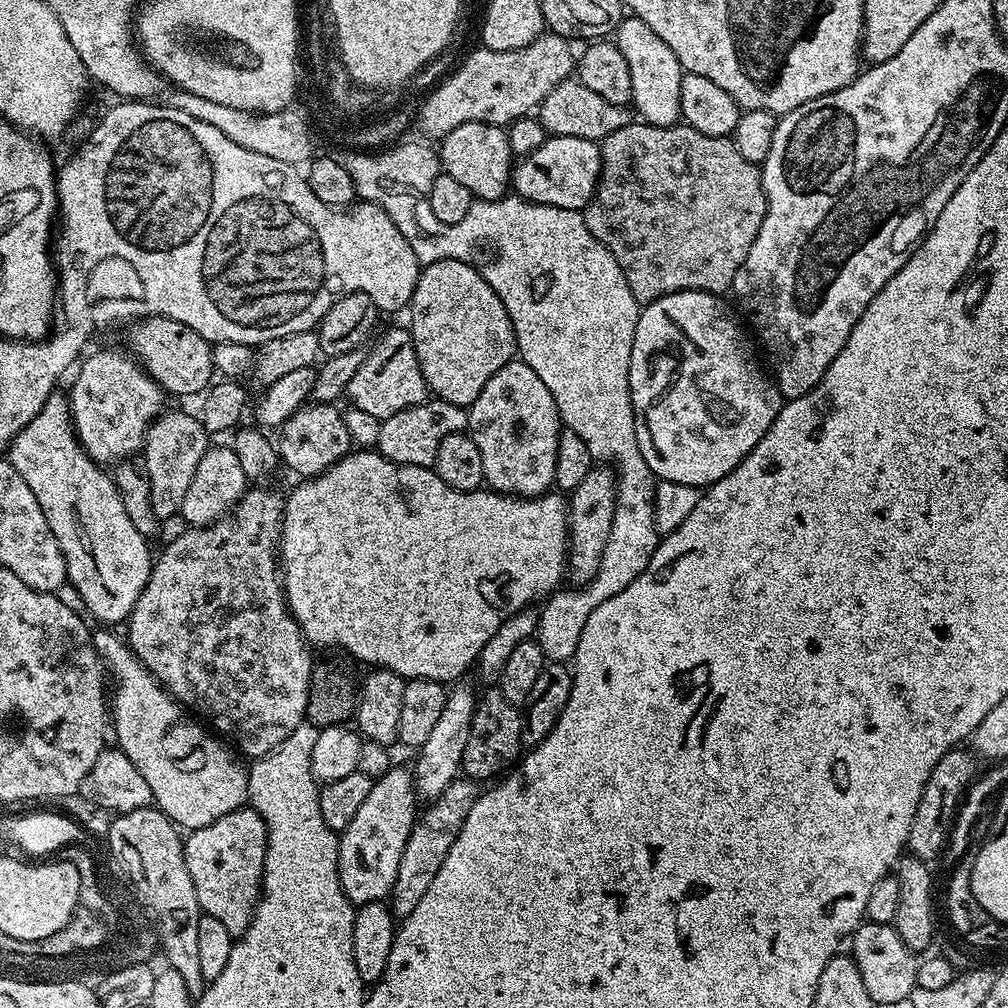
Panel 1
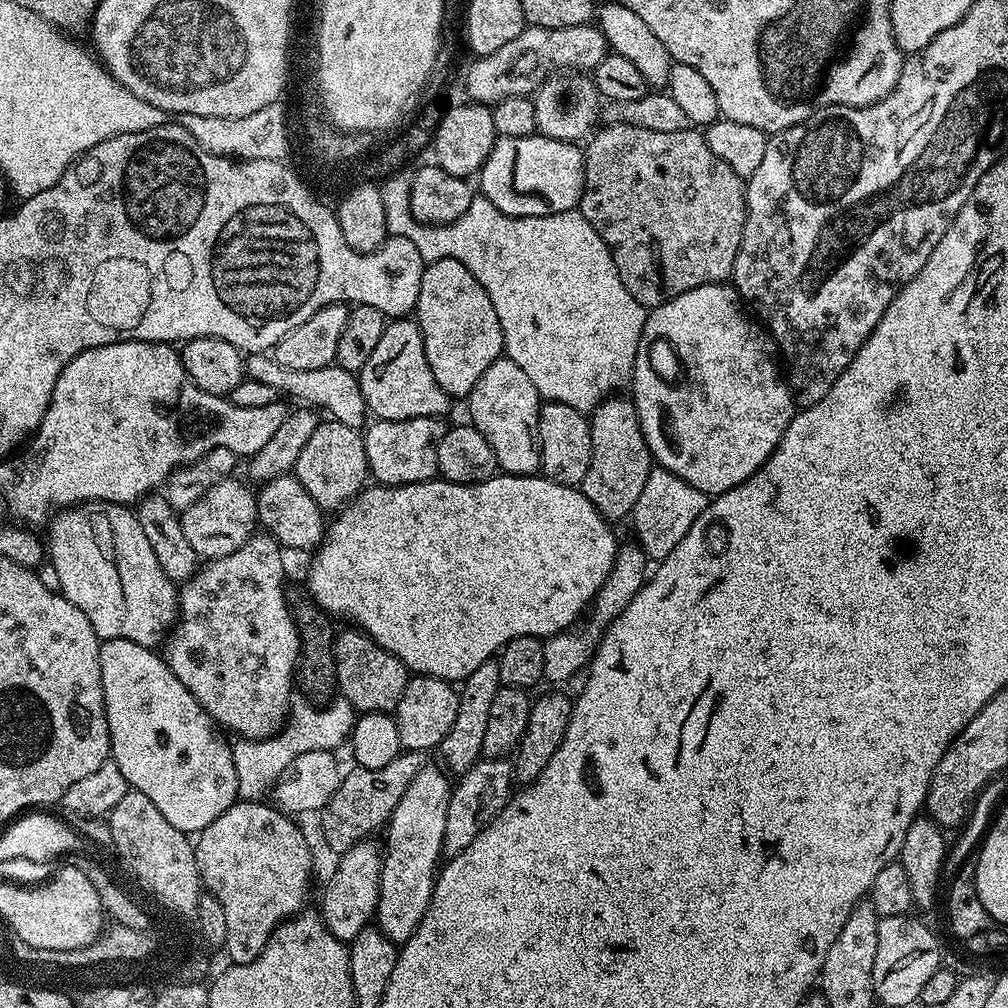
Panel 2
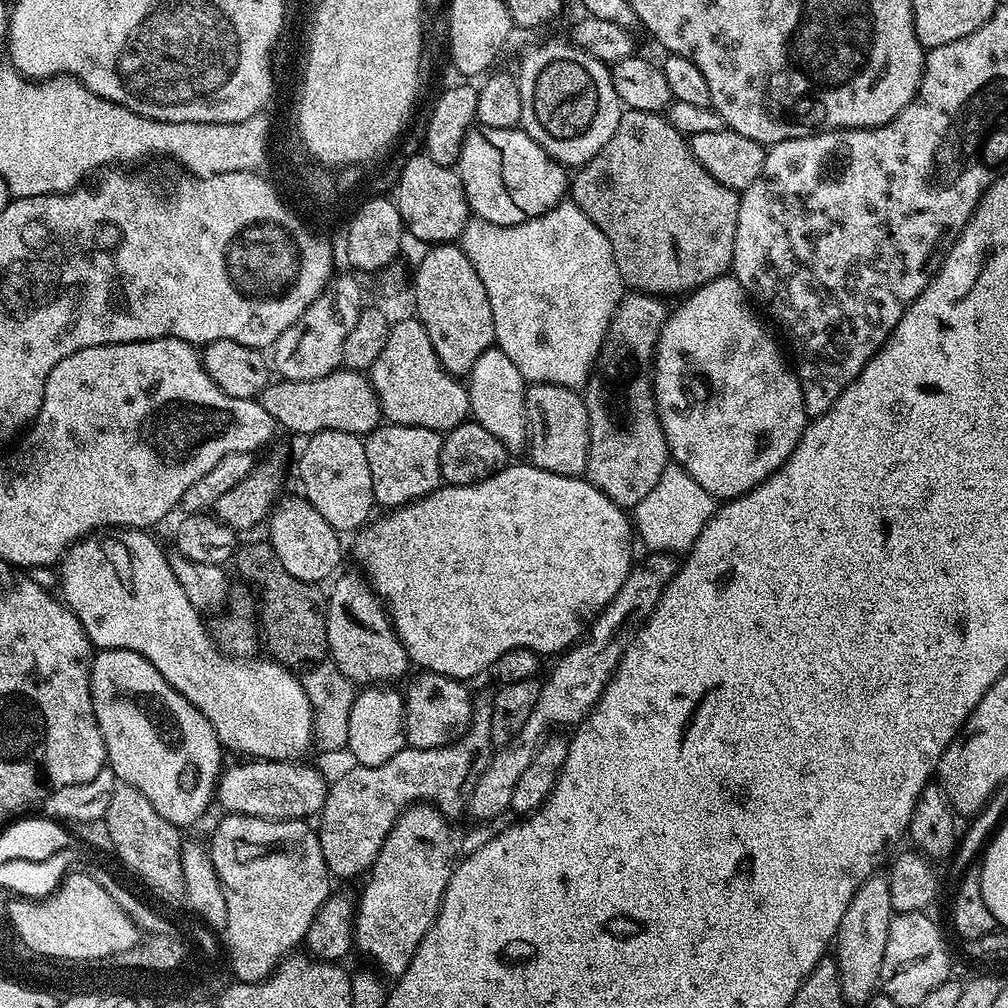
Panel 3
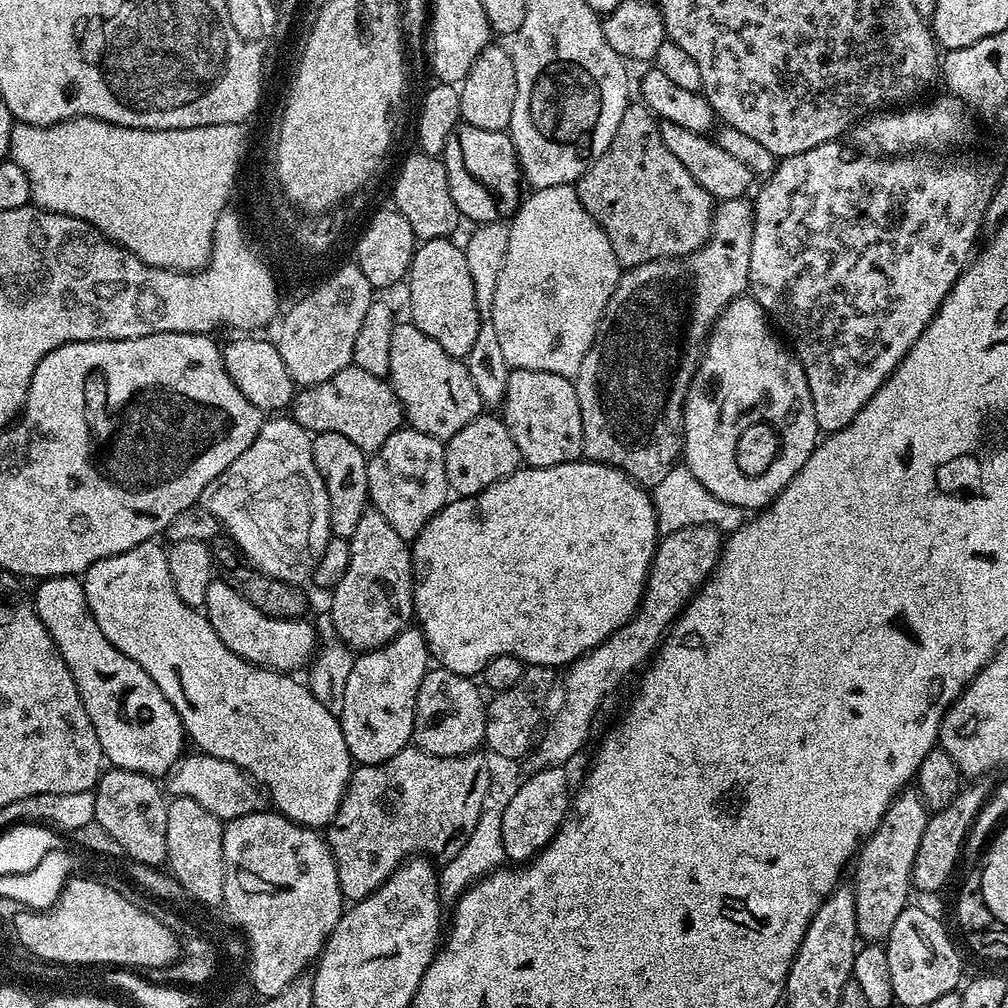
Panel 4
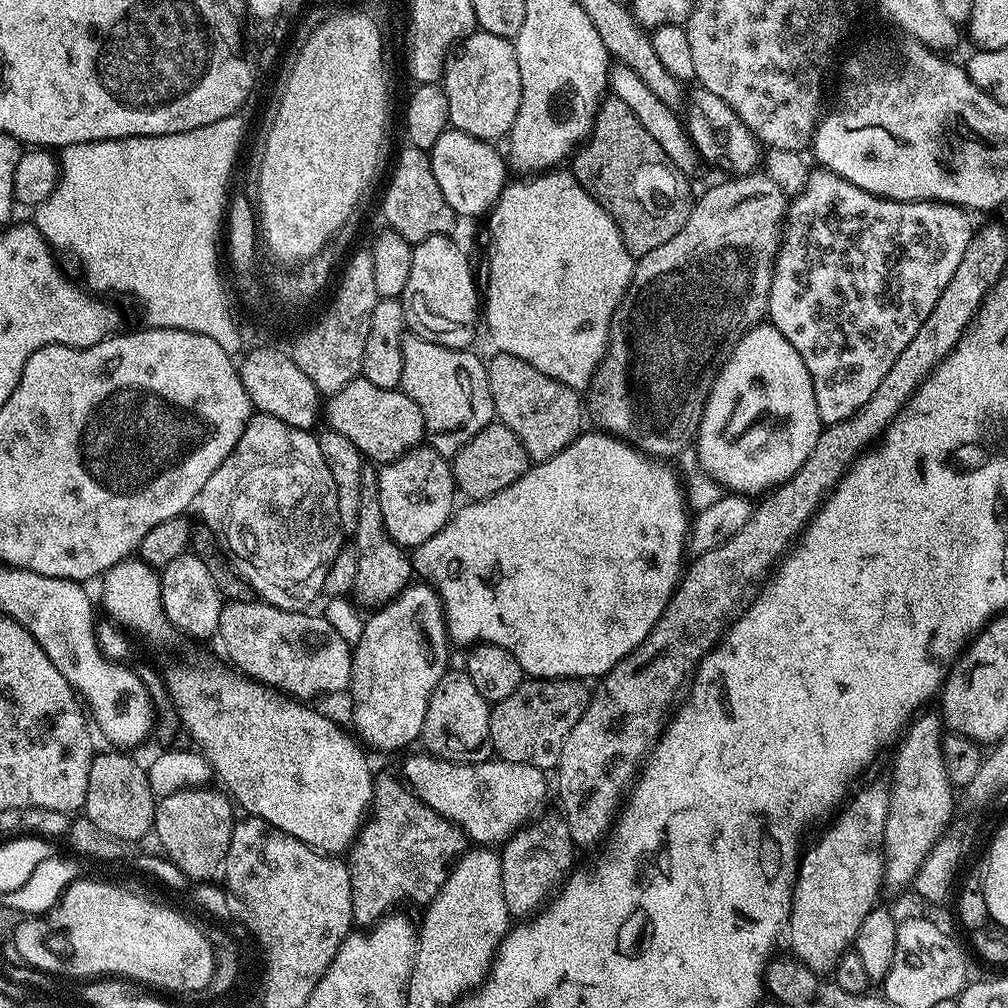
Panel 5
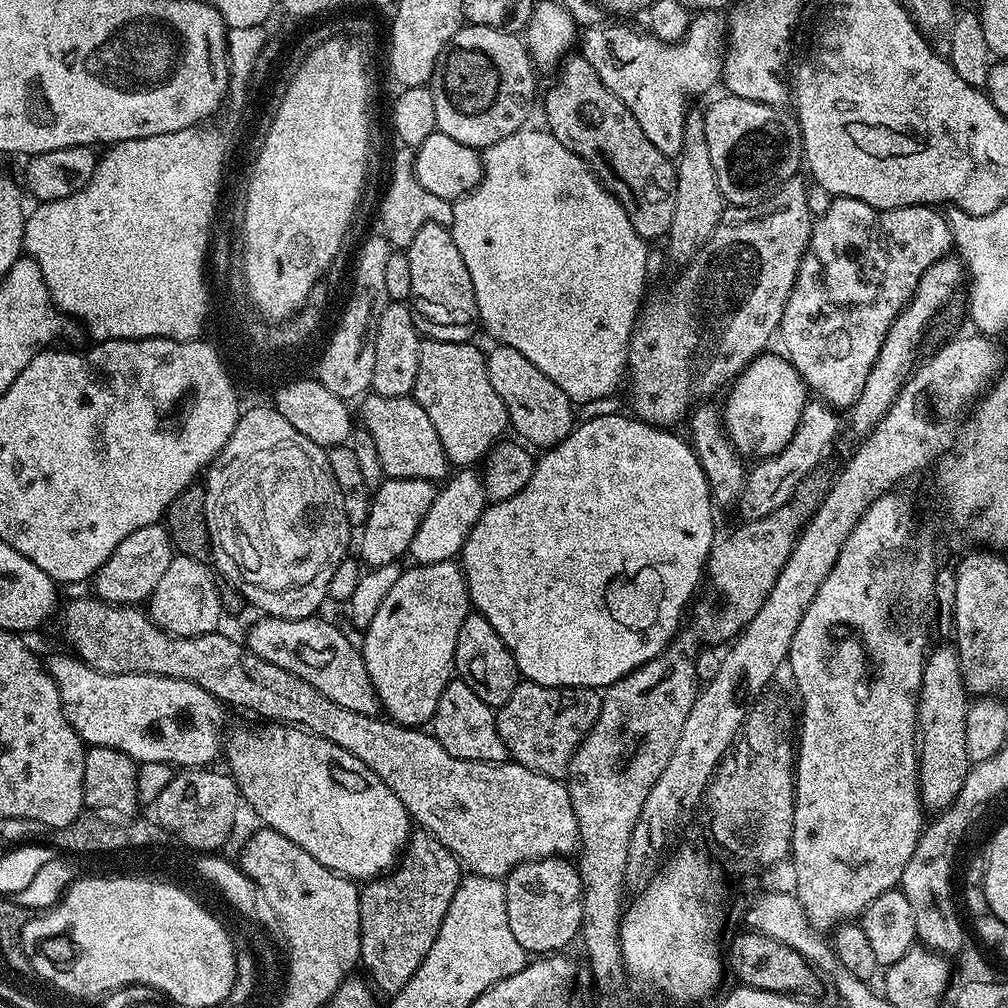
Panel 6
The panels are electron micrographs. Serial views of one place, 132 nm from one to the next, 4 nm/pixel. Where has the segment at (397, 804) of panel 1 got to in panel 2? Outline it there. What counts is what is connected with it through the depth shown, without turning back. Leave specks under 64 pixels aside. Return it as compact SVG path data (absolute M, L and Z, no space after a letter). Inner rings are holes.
M371 839L356 844L349 852L343 853L324 888L324 897L320 900L318 911L324 924L334 934L334 938L351 942L363 928L373 923L378 906L378 886L382 870L382 852L372 845Z

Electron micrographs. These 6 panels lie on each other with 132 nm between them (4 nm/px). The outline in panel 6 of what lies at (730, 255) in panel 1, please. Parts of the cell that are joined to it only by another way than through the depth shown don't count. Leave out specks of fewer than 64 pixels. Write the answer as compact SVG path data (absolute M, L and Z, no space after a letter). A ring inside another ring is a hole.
M572 54L559 65L560 73L556 76L556 81L548 88L548 93L543 93L544 116L548 119L547 131L551 132L566 150L576 152L586 162L586 166L593 174L600 179L601 184L612 193L612 196L626 210L626 218L630 218L630 226L638 230L638 234L646 241L653 242L659 238L667 237L668 228L674 218L674 198L676 197L676 169L673 161L662 154L650 143L650 138L646 138L642 126L638 126L638 121L634 119L634 114L622 106L610 90L594 74L594 66L586 62L583 54Z

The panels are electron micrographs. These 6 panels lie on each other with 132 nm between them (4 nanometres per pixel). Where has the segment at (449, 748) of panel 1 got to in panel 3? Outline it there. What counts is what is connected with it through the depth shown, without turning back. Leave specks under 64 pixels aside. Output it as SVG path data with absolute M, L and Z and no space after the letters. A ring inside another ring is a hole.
M421 802L407 808L394 822L386 842L382 842L382 850L378 850L378 858L372 863L363 881L364 893L360 896L360 904L358 900L354 908L354 948L357 953L360 951L362 955L369 956L385 977L398 978L406 970L406 966L410 966L414 950L418 950L422 938L428 933L430 926L435 924L436 915L440 913L440 903L444 901L444 891L457 859L448 824L445 816L431 804Z

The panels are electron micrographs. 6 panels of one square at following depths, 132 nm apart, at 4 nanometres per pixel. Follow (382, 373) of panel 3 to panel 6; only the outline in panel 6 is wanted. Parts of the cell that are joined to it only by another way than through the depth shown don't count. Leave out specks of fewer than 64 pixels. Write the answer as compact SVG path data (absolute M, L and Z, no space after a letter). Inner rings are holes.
M421 339L418 354L418 378L414 382L412 399L426 410L434 430L438 430L438 438L442 442L442 450L446 454L449 465L457 469L476 466L487 457L494 445L501 439L510 425L506 406L502 406L502 398L498 398L494 386L490 386L490 378L486 370L486 356L475 348L475 343L459 344L458 342L442 342L441 340Z

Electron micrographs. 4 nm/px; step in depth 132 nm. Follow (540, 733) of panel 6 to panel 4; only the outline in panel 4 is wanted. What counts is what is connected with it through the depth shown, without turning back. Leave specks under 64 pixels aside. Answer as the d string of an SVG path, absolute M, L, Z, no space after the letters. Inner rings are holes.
M529 664L525 667L518 686L510 686L510 690L497 692L487 701L484 744L489 753L497 752L504 760L523 761L524 757L532 751L538 733L545 723L544 703L547 702L548 695L551 694L555 684L557 687L557 669L547 668L541 664Z

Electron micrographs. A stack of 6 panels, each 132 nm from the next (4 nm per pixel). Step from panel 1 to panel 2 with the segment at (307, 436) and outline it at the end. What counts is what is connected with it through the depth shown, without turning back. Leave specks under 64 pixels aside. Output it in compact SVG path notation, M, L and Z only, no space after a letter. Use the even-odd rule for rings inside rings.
M331 418L325 419L318 426L318 430L314 430L314 434L310 434L310 442L306 442L302 454L298 454L294 474L298 478L298 482L302 482L306 494L310 494L310 498L314 498L314 502L321 510L343 508L345 504L355 500L359 492L364 491L370 480L363 435L355 428L342 426Z

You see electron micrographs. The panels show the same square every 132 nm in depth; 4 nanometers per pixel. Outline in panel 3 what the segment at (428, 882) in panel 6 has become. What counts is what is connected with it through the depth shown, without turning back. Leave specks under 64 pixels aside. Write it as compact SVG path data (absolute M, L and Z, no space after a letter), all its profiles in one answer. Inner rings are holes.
M485 698L485 700L477 699L472 706L472 721L466 730L466 734L462 734L462 738L458 738L455 744L447 744L441 748L414 748L411 746L404 747L398 754L394 754L394 758L390 758L390 762L382 762L382 766L366 766L361 768L359 766L352 766L349 772L344 772L335 781L334 779L329 783L328 793L326 794L326 802L324 808L318 814L318 835L320 838L320 845L322 846L322 858L326 858L326 866L329 873L333 877L341 876L342 879L348 880L351 876L363 877L365 873L371 869L372 863L378 858L378 850L382 850L382 842L386 842L386 838L390 834L390 830L394 826L394 822L401 816L407 808L411 808L415 804L421 802L431 804L433 808L437 808L445 818L453 818L452 816L460 816L471 805L472 795L474 794L474 786L478 786L478 778L482 778L482 774L490 766L494 755L494 745L492 742L492 735L490 734L490 718L492 717L492 701Z

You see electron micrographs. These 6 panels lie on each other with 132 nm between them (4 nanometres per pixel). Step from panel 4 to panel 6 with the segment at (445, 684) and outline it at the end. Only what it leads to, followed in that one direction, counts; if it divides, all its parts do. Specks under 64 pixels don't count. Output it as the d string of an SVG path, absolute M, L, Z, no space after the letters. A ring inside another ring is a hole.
M453 678L446 690L442 690L442 698L438 698L438 706L430 721L430 731L442 750L454 758L483 764L502 764L509 759L506 746L498 734L495 711L458 678Z

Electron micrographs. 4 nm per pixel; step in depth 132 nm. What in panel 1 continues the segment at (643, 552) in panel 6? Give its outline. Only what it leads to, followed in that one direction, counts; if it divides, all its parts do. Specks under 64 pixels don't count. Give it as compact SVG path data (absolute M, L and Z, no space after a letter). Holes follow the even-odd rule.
M353 450L348 455L338 461L334 466L330 466L320 476L309 476L299 481L300 485L293 490L284 500L284 520L280 524L280 538L278 541L278 567L282 573L282 583L284 585L284 599L288 602L288 611L298 622L298 626L304 632L304 639L309 645L316 646L321 644L324 648L341 648L344 652L349 652L356 660L361 660L364 664L372 664L373 669L385 668L394 674L403 676L405 681L409 680L439 680L441 682L455 682L465 675L464 672L475 665L476 659L480 656L482 646L494 638L498 626L506 622L514 614L518 614L523 608L529 607L533 603L535 596L539 598L548 598L561 587L560 579L563 581L566 576L566 561L568 559L568 501L563 495L545 494L542 496L505 496L503 492L493 492L491 490L477 490L474 492L463 492L454 490L438 478L438 474L432 468L423 468L422 466L410 466L409 464L395 464L380 455L376 450Z

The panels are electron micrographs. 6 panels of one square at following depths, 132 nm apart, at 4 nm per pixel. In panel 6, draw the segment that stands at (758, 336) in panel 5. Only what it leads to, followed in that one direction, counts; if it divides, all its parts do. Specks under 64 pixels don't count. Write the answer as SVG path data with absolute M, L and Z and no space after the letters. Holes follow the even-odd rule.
M761 354L750 361L727 389L728 401L722 404L724 429L732 445L745 458L765 458L783 450L794 438L802 410L808 405L810 389L787 355Z

